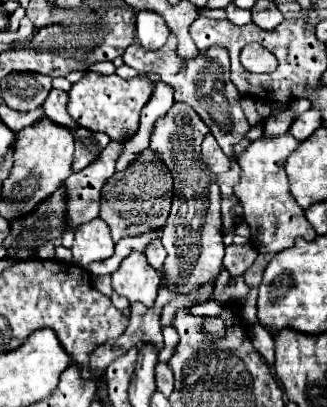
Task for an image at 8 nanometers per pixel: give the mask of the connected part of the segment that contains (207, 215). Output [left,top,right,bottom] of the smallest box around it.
[150,102,224,326]

